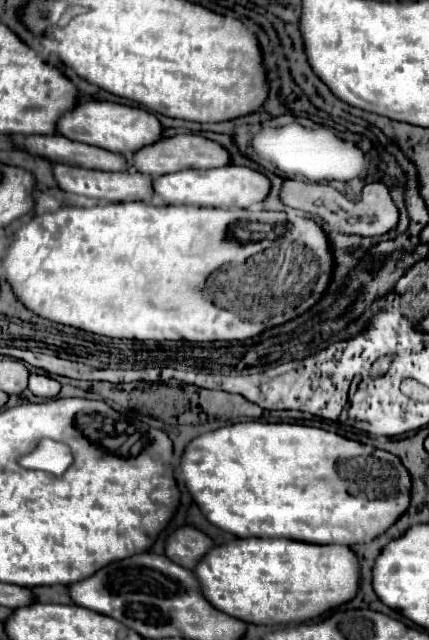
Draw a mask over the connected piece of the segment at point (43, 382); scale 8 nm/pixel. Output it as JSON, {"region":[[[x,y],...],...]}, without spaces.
{"region":[[[31,375],[29,377],[29,391],[37,397],[43,397],[43,399],[51,399],[51,397],[57,397],[61,385],[59,381],[47,377],[47,375]]]}

